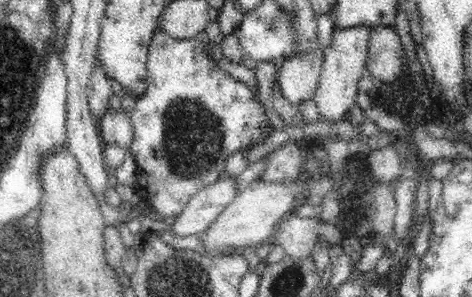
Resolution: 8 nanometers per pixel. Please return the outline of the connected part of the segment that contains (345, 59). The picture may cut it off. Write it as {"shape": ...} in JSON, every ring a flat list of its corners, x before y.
{"shape":[[364,25,353,26,349,29,336,29,333,32,331,43,324,53,319,83,312,98,320,111,322,121,328,120,328,122,334,123,336,120,342,120,352,108,359,93,358,80,362,73,366,72,365,62,371,31,370,27]]}

